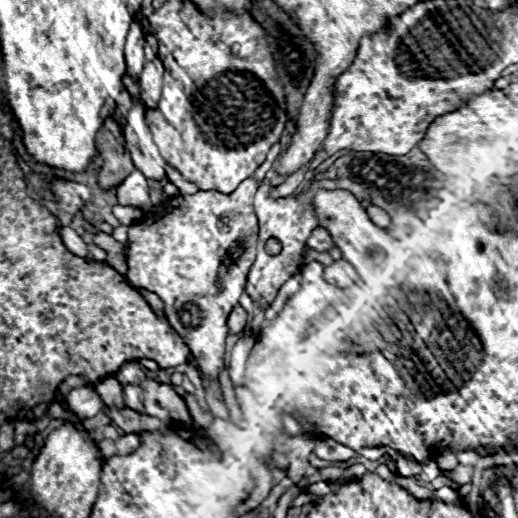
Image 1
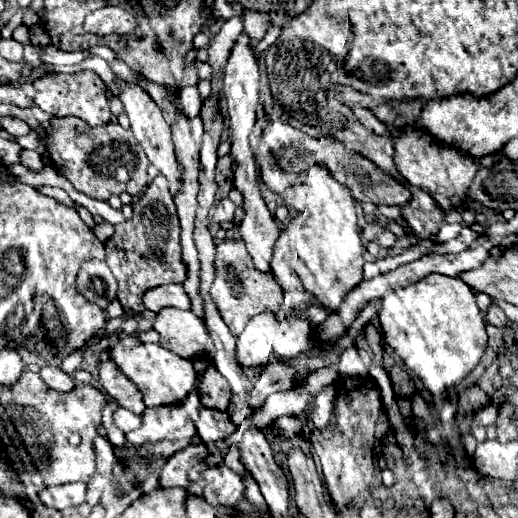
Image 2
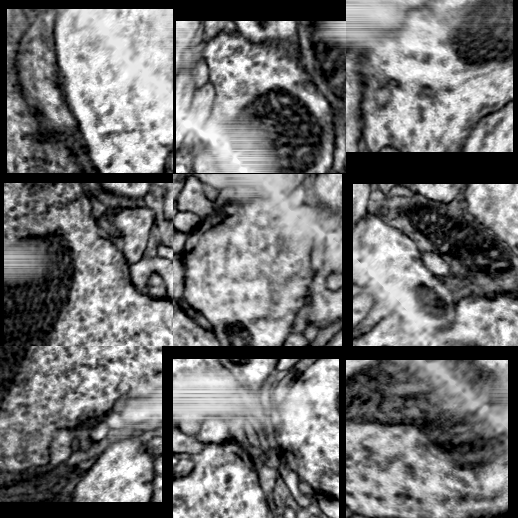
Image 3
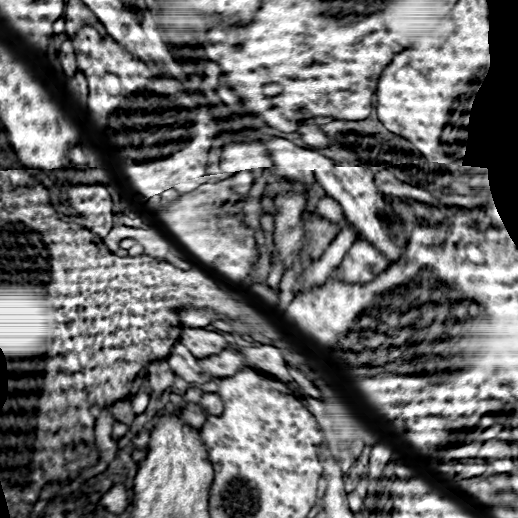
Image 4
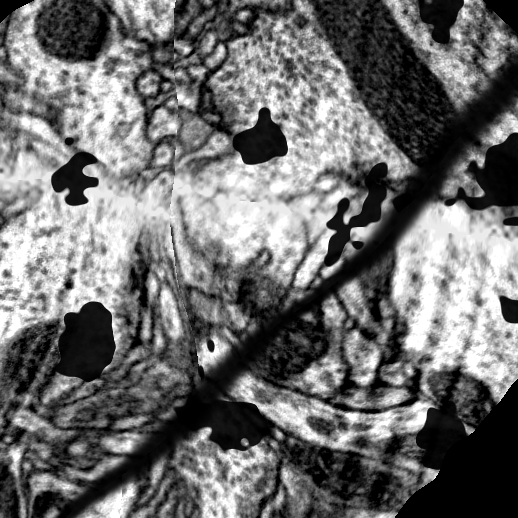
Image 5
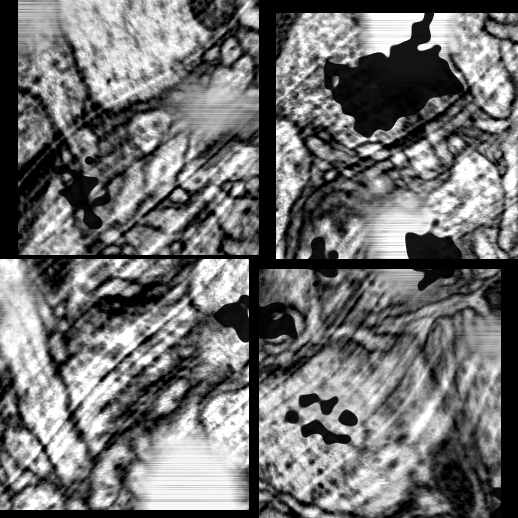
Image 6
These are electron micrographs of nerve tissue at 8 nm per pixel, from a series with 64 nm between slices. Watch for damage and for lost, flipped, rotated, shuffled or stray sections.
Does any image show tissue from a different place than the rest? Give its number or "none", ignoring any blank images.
2

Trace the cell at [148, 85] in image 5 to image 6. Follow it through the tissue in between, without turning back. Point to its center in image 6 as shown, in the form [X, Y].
[407, 200]

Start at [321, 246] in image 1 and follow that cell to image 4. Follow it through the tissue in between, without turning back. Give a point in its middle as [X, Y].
[327, 208]

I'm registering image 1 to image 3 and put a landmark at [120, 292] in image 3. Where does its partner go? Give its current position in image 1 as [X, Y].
[49, 249]

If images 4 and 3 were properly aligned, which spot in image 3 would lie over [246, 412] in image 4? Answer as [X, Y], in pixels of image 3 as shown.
[205, 476]

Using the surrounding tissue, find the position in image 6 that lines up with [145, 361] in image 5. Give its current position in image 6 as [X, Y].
[326, 325]

